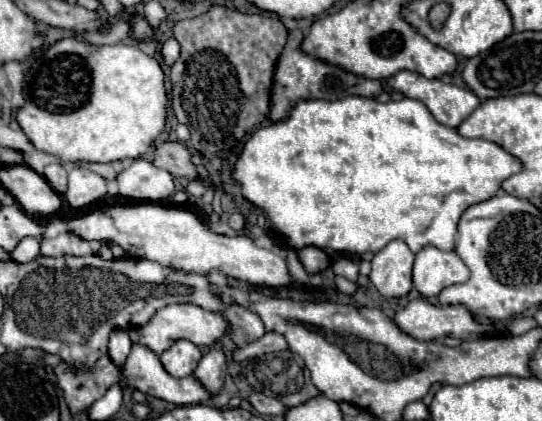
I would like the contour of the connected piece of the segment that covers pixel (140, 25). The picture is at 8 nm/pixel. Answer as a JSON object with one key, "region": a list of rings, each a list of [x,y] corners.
{"region":[[[132,17],[132,35],[138,39],[148,39],[154,35],[154,31],[148,27],[148,23],[142,17]]]}

